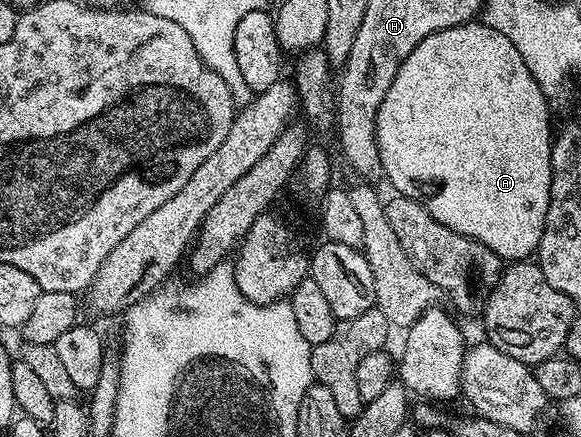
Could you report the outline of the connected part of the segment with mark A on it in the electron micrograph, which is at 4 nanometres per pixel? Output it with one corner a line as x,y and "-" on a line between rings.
468,22
457,26
449,26
445,30
437,30
433,34
429,34
429,38
425,38
421,42
421,46
417,46
417,50
413,50
413,54
409,54
409,58
405,58
405,62
401,62
401,70
397,70
397,78
393,78
393,86
389,86
389,94
385,94
385,102
381,102
381,110
377,110
375,137
377,138
377,146
381,150
381,166
383,167
386,183
391,183
398,195
408,196
417,202
421,202
421,206
425,206
425,210
429,210
429,214
433,214
433,218
437,218
437,222
441,222
441,226
449,226
449,230
457,230
457,234
465,234
469,239
481,242
489,250
496,252
500,260
504,262
526,261
538,253
541,234
545,230
545,218
549,210
549,198
551,197
551,146
553,143
550,107
552,108
552,105
541,90
541,86
537,86
537,78
533,78
533,74
529,74
529,66
525,66
525,58
521,58
521,54
517,54
517,46
513,46
513,42
509,42
509,38
505,38
505,34
497,34
497,30
493,30
488,24
482,22

